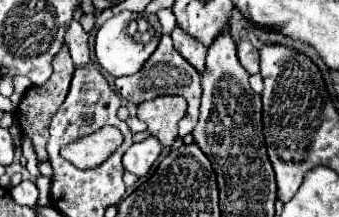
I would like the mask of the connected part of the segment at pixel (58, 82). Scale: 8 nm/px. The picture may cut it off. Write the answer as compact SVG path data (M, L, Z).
M66 44L62 46L60 51L58 51L58 55L54 57L52 67L54 67L52 77L42 87L36 87L36 91L26 91L22 101L20 101L20 105L18 105L18 113L16 113L16 123L26 135L30 135L32 145L36 149L38 161L46 161L48 159L48 153L46 153L46 143L48 143L48 137L50 137L48 135L48 127L50 127L50 121L52 121L54 113L64 103L68 87L70 87L70 81L72 81L74 75L74 65L72 65L70 51Z

